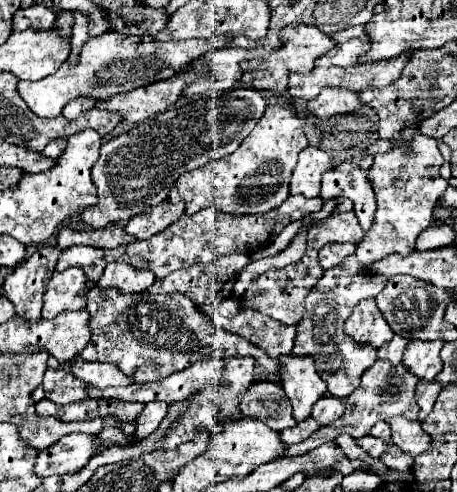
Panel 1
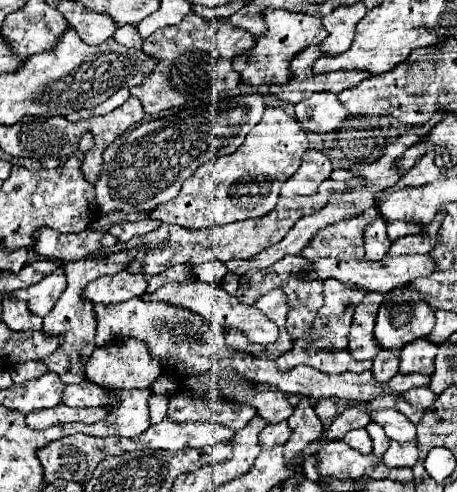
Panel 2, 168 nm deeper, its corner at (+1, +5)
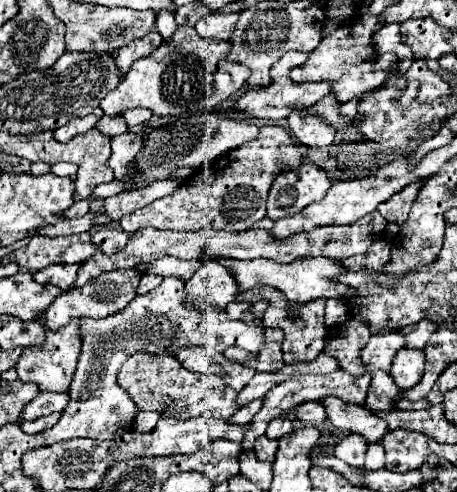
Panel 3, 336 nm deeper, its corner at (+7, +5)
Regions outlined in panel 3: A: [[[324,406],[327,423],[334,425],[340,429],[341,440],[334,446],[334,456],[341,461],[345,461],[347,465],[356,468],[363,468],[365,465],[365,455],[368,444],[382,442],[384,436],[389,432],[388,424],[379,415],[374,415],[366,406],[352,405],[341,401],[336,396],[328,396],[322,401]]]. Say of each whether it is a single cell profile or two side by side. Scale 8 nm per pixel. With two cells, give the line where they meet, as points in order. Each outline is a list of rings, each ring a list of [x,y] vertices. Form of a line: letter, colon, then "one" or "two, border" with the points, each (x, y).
A: two, border (342, 435), (345, 433), (355, 433), (367, 444)

